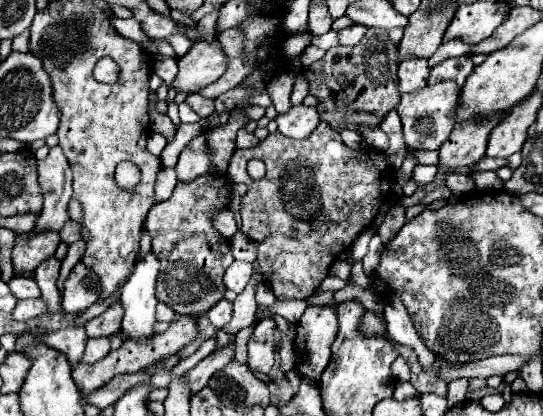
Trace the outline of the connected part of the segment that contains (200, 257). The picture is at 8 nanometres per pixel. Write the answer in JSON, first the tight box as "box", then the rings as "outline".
{"box":[144,172,234,316],"outline":[[[210,172],[192,182],[178,182],[172,196],[156,202],[144,220],[144,228],[152,236],[152,252],[160,262],[156,298],[180,316],[202,316],[226,294],[222,276],[234,256],[228,240],[214,228],[212,218],[216,210],[224,210],[230,204],[232,186],[230,176],[226,182],[226,174]]]}

